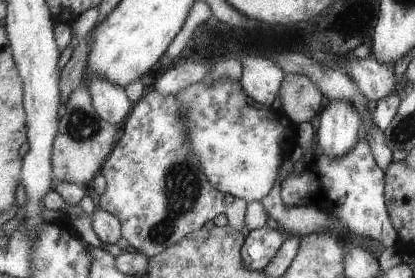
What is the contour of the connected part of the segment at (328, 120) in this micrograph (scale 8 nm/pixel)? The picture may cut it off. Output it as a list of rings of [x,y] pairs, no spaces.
[[[330,99],[319,115],[318,147],[330,158],[349,153],[358,140],[361,112],[348,99]]]

